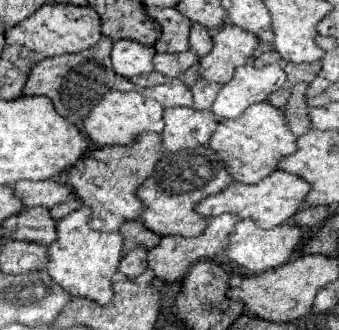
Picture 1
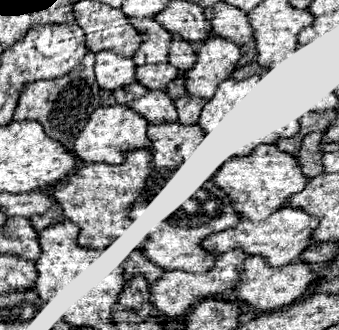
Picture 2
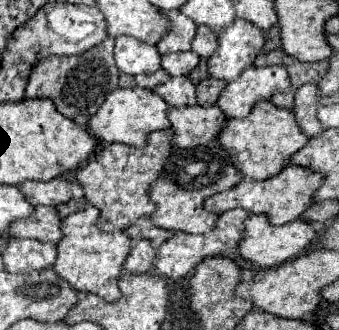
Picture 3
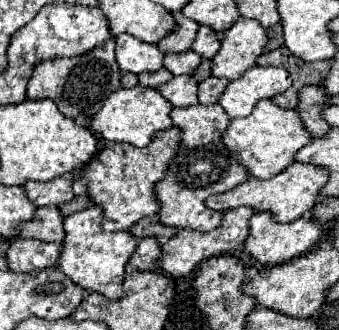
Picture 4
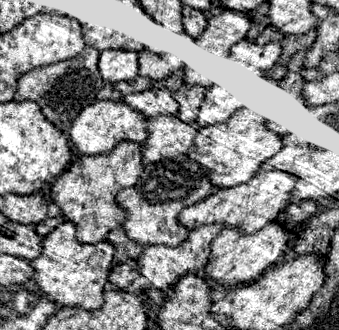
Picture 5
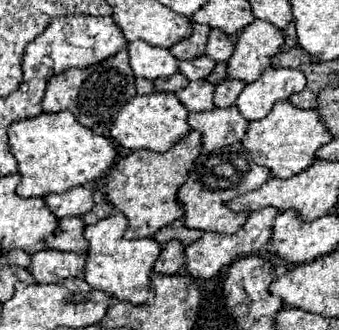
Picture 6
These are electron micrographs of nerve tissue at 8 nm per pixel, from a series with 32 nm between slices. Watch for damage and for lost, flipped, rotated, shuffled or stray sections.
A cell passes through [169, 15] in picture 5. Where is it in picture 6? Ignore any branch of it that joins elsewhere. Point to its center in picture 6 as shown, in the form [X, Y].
[192, 47]

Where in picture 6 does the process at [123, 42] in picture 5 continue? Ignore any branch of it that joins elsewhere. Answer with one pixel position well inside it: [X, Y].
[142, 18]

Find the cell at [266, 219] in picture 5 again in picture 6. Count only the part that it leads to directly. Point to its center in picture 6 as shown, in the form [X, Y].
[316, 192]

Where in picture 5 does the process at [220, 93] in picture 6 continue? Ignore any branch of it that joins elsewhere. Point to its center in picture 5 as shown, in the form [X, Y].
[191, 98]

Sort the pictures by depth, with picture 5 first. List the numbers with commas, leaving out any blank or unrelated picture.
5, 1, 2, 3, 4, 6

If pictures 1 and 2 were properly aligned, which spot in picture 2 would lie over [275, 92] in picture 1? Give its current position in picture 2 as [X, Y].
[283, 137]

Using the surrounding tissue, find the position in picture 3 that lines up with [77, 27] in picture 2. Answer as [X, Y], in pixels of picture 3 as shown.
[94, 10]

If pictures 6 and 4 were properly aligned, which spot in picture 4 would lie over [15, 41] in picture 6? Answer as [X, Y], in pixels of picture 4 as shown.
[4, 28]

